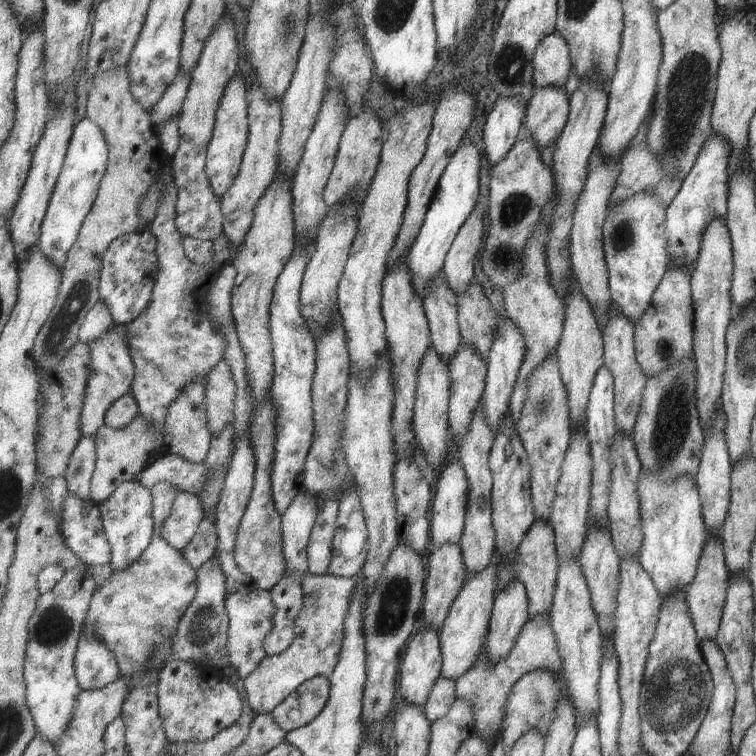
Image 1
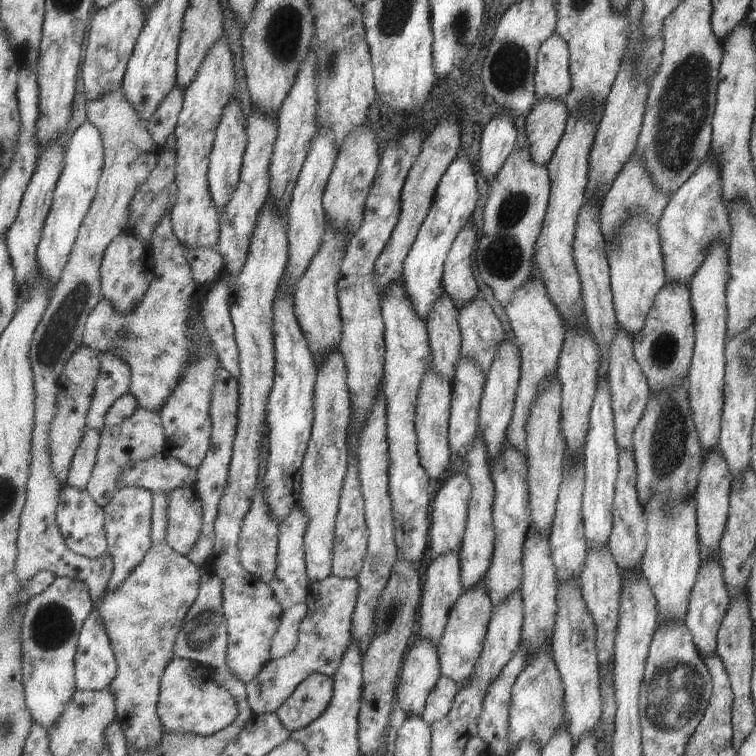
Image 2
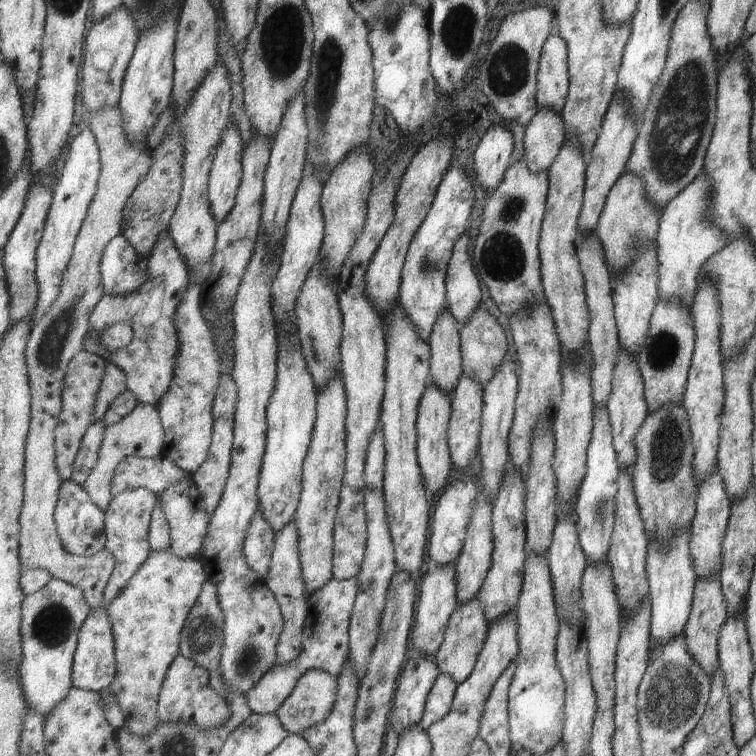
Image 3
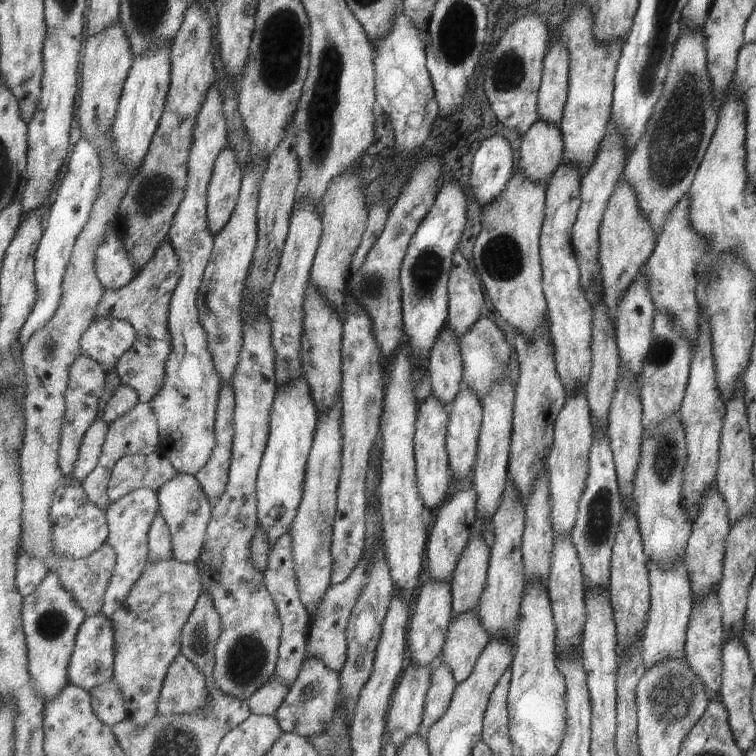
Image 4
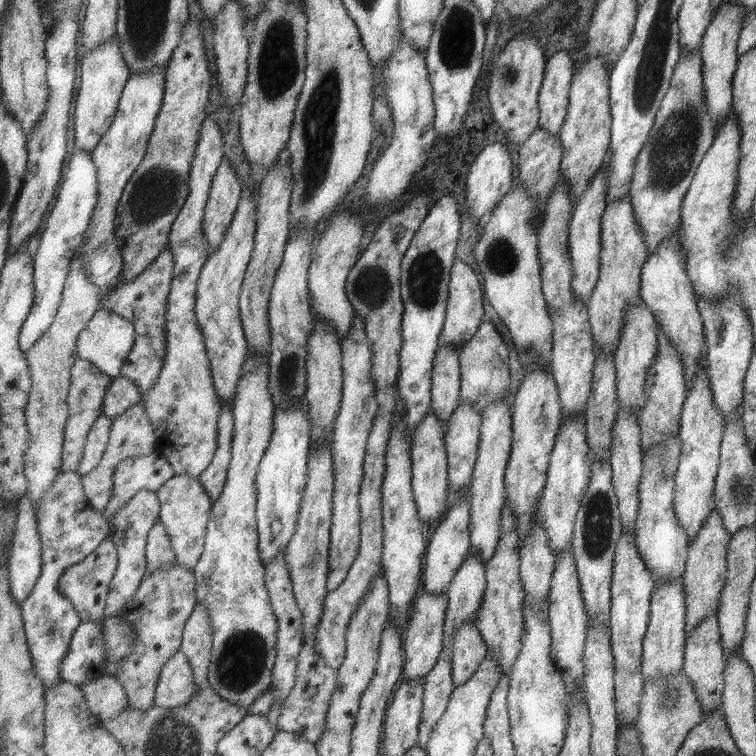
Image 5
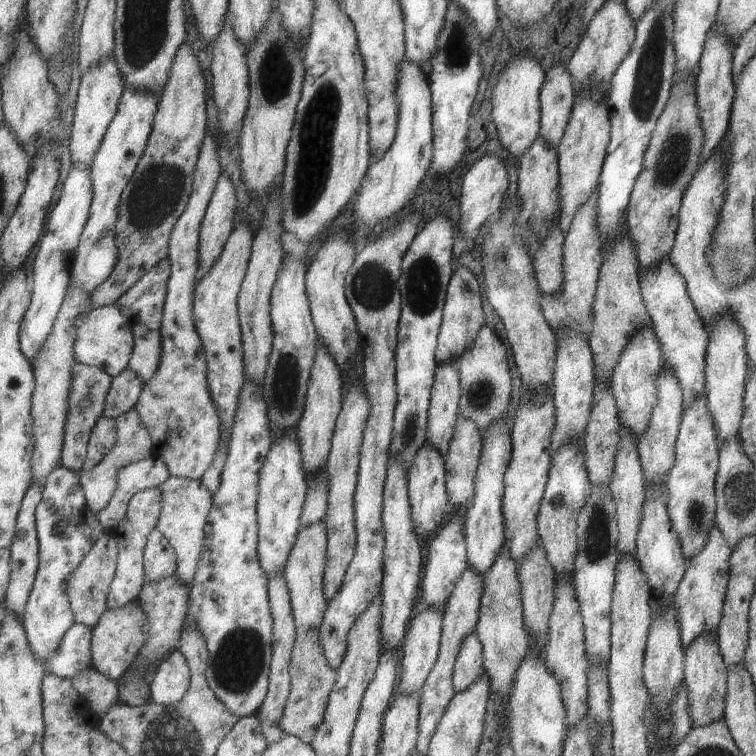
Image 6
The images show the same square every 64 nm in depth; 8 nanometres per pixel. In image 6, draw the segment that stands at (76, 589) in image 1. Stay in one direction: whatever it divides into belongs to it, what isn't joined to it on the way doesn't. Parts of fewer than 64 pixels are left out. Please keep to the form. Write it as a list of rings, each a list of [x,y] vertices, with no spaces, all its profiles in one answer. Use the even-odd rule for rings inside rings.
[[[62,464],[57,465],[47,478],[35,516],[40,563],[23,623],[34,653],[46,668],[46,662],[56,653],[67,630],[77,623],[70,605],[68,581],[105,530],[87,504],[80,474]]]

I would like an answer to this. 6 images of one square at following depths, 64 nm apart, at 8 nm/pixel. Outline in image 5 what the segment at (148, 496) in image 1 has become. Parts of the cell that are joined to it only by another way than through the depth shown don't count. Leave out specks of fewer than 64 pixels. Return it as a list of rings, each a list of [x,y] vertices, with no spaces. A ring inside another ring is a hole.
[[[143,489],[110,522],[110,537],[118,548],[118,569],[108,592],[105,617],[121,614],[122,610],[134,600],[143,579],[147,578],[149,574],[146,557],[148,537],[151,529],[160,520],[161,508],[162,502],[158,494],[155,491]]]

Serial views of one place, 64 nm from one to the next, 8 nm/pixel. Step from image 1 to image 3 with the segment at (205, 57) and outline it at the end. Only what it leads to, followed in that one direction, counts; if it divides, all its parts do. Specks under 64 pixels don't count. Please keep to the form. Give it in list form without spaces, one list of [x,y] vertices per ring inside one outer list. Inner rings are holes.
[[[220,64],[210,71],[198,88],[190,110],[182,121],[186,132],[186,160],[183,165],[182,198],[171,219],[169,232],[186,260],[190,283],[182,294],[174,316],[178,331],[179,350],[169,390],[158,402],[159,416],[165,431],[162,454],[175,461],[185,472],[194,475],[210,457],[214,436],[214,400],[223,374],[223,358],[214,347],[213,333],[202,312],[204,292],[193,277],[200,265],[209,263],[214,256],[218,237],[218,222],[210,203],[210,174],[214,158],[222,144],[222,135],[228,128],[231,115],[231,82],[225,66]]]

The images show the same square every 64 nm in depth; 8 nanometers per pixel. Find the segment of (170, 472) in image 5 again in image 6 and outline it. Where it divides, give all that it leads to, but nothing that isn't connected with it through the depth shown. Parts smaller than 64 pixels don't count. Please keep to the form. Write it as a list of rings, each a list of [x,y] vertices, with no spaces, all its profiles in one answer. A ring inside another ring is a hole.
[[[158,454],[121,470],[118,492],[108,507],[96,514],[105,532],[110,533],[124,521],[125,512],[135,494],[154,486],[159,487],[169,477],[170,469],[165,457]]]

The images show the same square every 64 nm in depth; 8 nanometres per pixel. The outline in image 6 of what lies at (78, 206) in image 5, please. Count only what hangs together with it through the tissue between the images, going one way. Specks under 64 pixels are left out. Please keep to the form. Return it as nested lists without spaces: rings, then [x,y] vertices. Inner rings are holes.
[[[82,165],[72,166],[62,187],[61,196],[50,213],[47,233],[39,244],[39,250],[34,260],[32,303],[20,330],[20,346],[32,365],[38,362],[38,357],[50,337],[55,321],[58,320],[60,310],[66,301],[72,280],[74,260],[90,217],[93,197],[94,182],[91,169]]]

